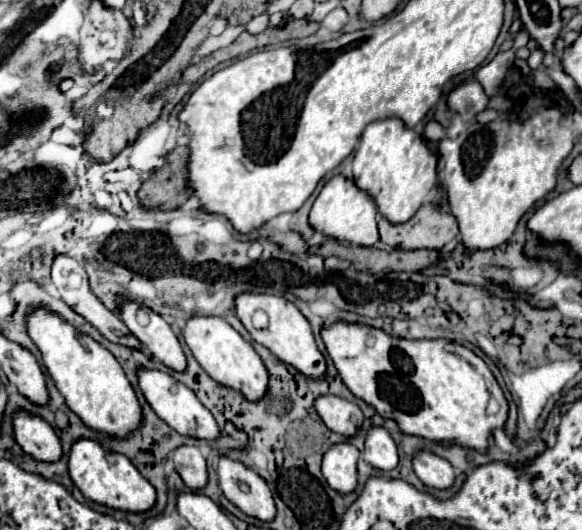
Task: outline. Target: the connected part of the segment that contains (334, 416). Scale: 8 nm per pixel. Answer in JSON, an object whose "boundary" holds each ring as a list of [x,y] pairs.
{"boundary":[[[333,394],[315,398],[315,410],[329,430],[345,436],[353,436],[363,422],[363,414],[355,402],[349,402]]]}

